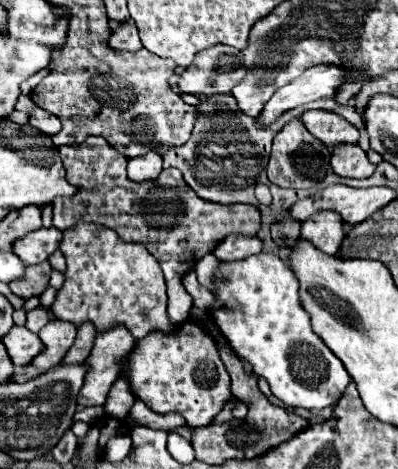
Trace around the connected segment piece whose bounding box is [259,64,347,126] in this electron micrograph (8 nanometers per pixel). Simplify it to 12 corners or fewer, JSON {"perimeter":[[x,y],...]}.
{"perimeter":[[311,66],[279,88],[259,114],[269,126],[285,110],[337,94],[345,68]]}

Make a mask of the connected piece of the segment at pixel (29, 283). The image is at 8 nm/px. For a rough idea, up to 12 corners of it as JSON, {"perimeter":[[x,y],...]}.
{"perimeter":[[29,264],[23,280],[9,286],[15,294],[29,298],[43,294],[49,284],[51,264]]}

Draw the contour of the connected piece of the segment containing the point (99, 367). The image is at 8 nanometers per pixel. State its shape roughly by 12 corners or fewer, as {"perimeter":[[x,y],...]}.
{"perimeter":[[127,326],[103,330],[87,358],[81,406],[105,404],[135,346]]}

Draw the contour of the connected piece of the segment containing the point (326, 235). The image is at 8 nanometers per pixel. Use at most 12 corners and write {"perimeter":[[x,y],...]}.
{"perimeter":[[337,212],[303,222],[301,238],[337,254],[347,230]]}

